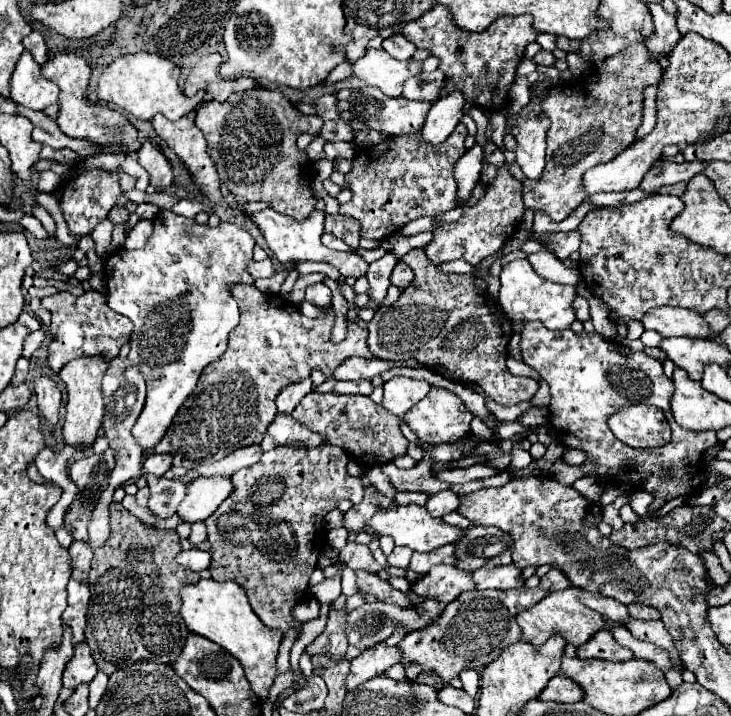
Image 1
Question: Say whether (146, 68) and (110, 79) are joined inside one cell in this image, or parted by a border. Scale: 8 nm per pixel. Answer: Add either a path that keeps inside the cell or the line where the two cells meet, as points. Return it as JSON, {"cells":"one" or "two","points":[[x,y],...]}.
{"cells":"one","points":[[128,76]]}

